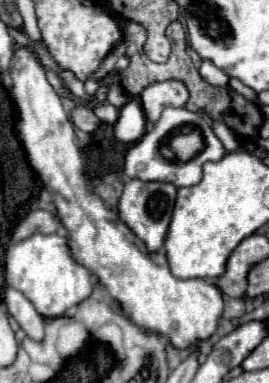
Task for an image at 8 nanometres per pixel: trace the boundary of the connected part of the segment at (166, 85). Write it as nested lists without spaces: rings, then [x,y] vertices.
[[[181,81],[153,83],[141,93],[143,111],[149,123],[157,123],[165,107],[185,107],[187,99],[189,99],[187,87]]]

